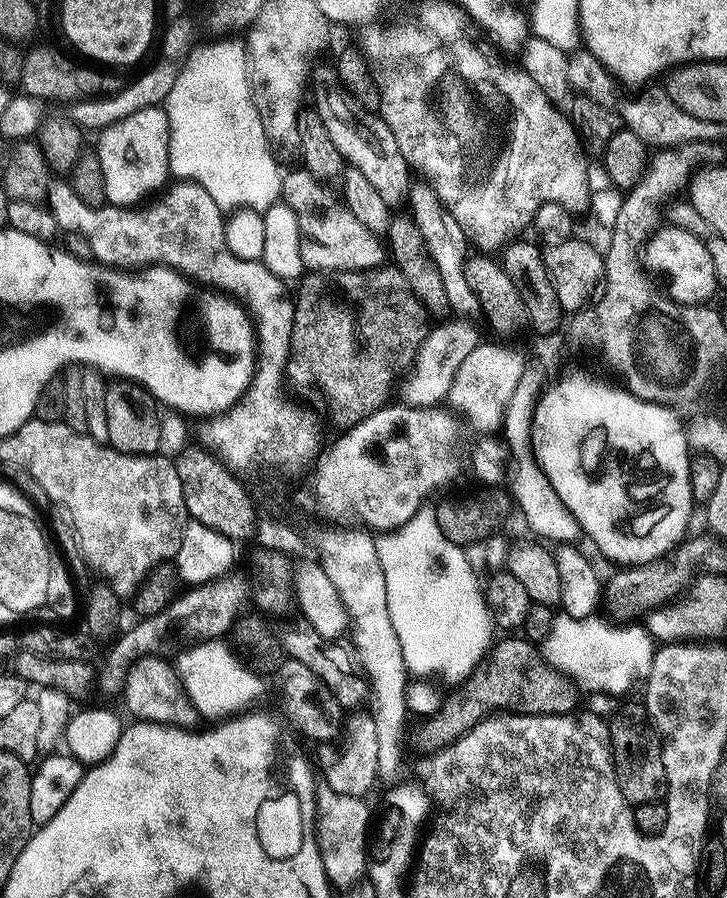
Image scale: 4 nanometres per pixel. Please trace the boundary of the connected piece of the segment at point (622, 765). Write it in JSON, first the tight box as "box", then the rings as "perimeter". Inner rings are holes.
{"box":[608,702,668,806],"perimeter":[[[638,702],[638,704],[628,704],[625,708],[618,709],[613,714],[612,720],[610,719],[608,733],[612,743],[612,761],[616,767],[616,777],[618,778],[618,786],[622,790],[622,798],[626,798],[626,802],[633,806],[659,801],[665,795],[668,786],[666,770],[664,769],[664,746],[657,729],[652,720],[649,719],[645,705]]]}

